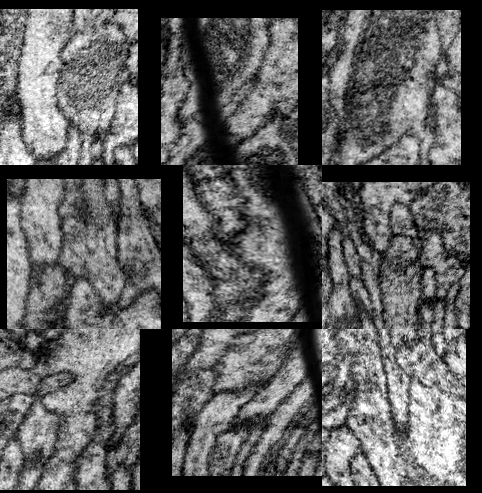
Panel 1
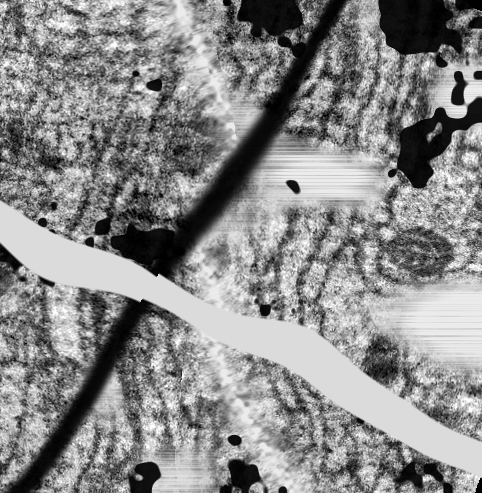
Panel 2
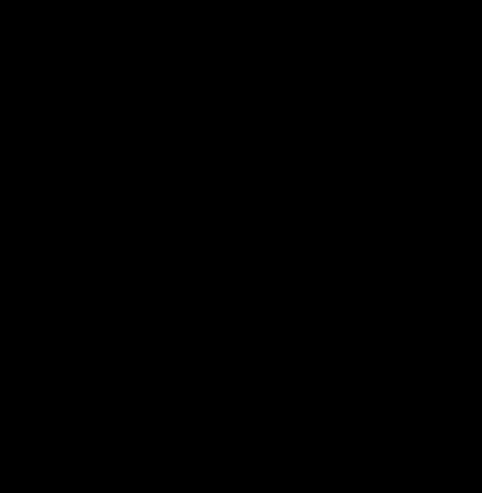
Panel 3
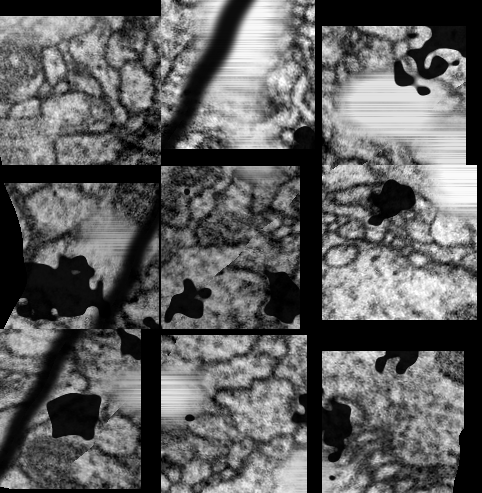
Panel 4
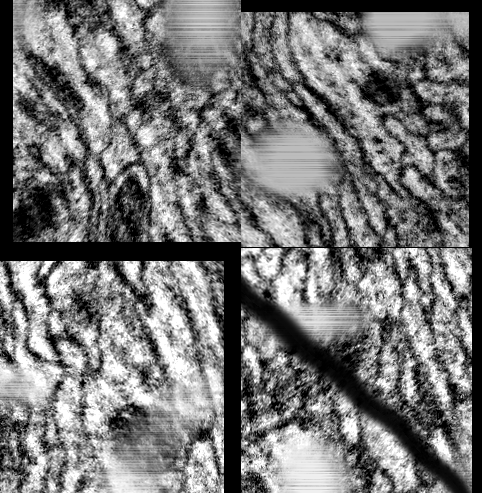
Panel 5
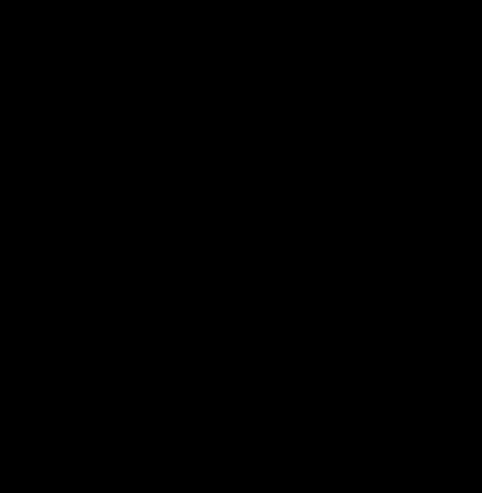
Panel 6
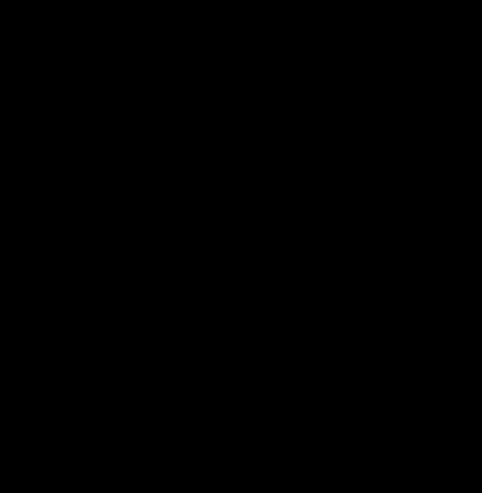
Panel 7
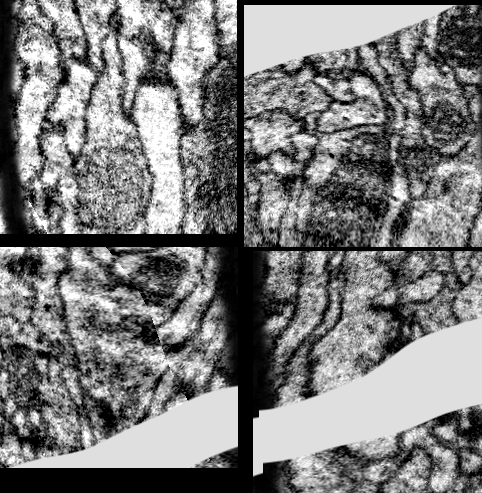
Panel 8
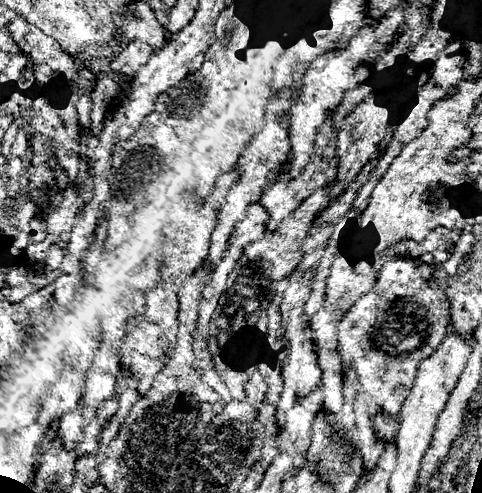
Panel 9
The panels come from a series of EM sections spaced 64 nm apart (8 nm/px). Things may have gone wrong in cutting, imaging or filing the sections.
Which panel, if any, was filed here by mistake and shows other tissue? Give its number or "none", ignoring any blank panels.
4

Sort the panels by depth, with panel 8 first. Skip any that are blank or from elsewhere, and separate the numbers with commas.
8, 1, 9, 5, 2

